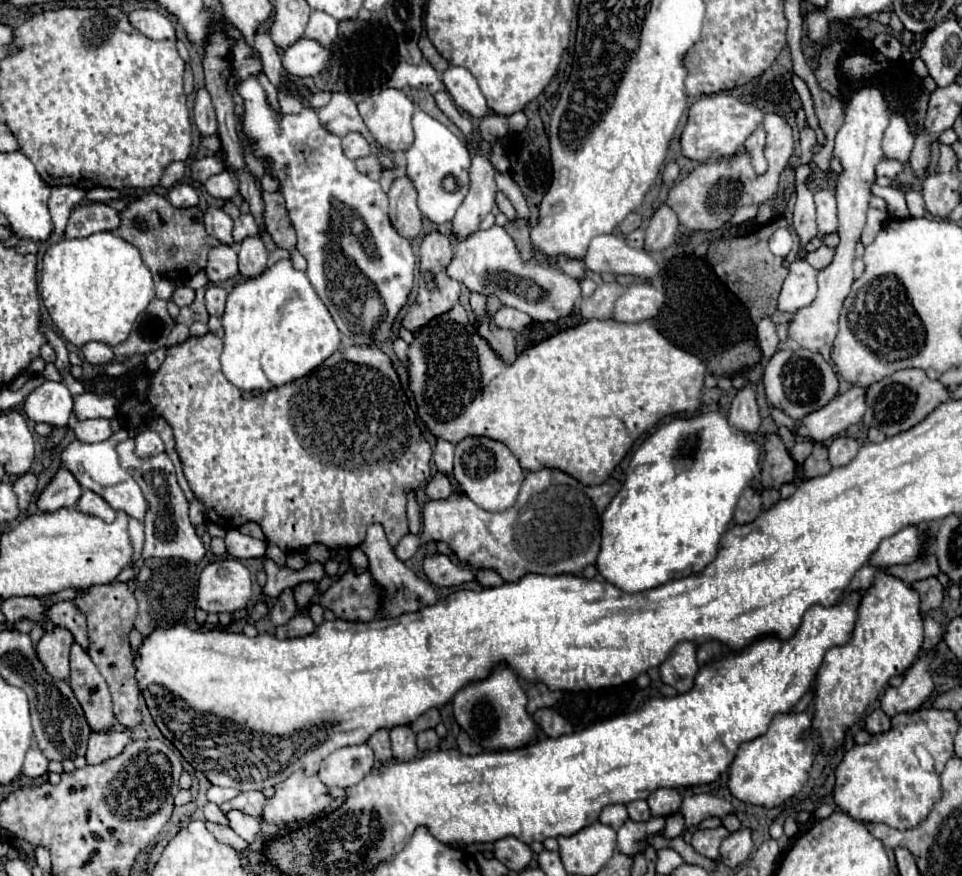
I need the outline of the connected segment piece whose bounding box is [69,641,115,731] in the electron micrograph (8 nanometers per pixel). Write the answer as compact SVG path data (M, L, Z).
M73 641L71 645L71 675L69 685L79 699L87 723L93 731L105 731L113 727L113 705L111 693L107 689L105 679L101 677L99 669L89 659L87 651Z

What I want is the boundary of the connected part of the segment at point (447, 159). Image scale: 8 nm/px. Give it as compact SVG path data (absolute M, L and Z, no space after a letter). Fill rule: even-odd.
M425 111L413 113L413 131L415 141L405 151L407 159L407 177L413 181L417 191L417 205L425 217L433 223L441 225L455 217L455 211L463 203L469 189L469 151L467 147L437 119L427 115ZM449 183L449 187L447 187Z

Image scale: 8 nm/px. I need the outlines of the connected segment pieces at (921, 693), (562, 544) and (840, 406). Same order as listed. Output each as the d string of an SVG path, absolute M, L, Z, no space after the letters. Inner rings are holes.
M927 653L927 657L923 659L917 659L899 687L887 687L885 695L881 697L881 709L889 717L903 711L915 711L929 699L935 689L931 675L931 659L931 653Z
M541 469L535 473L525 475L525 483L519 493L519 507L511 507L501 513L489 513L479 509L459 487L455 477L449 475L451 481L451 495L447 499L429 501L423 507L423 537L425 541L445 541L455 557L473 567L473 569L493 569L505 581L519 581L525 573L543 573L543 575L557 575L557 573L571 573L581 575L581 571L595 563L599 549L601 549L601 515L611 503L613 495L621 489L617 479L607 479L597 487L581 485L577 479L569 477L557 469Z
M851 387L843 395L837 395L829 405L811 415L805 415L793 433L809 437L813 441L829 441L843 429L859 423L865 413L865 389Z

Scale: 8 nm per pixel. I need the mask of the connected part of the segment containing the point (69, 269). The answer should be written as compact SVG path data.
M111 231L49 245L43 255L38 291L59 333L77 347L89 341L123 343L135 319L155 299L151 271L141 261L139 251Z

